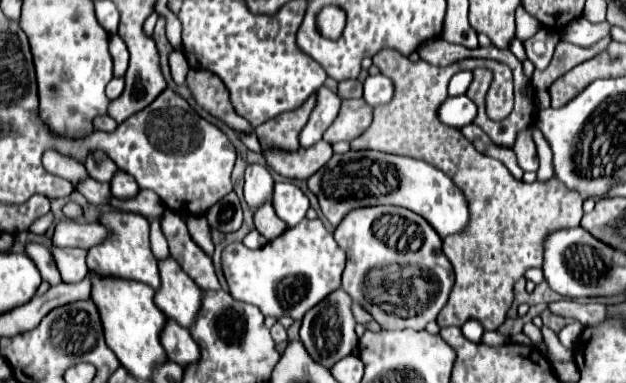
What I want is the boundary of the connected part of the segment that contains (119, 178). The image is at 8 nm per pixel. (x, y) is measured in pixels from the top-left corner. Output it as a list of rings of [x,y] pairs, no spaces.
[[[117,172],[115,178],[111,180],[111,194],[117,200],[127,200],[127,198],[135,198],[135,194],[139,194],[139,186],[135,186],[135,178],[131,178],[127,172]]]

